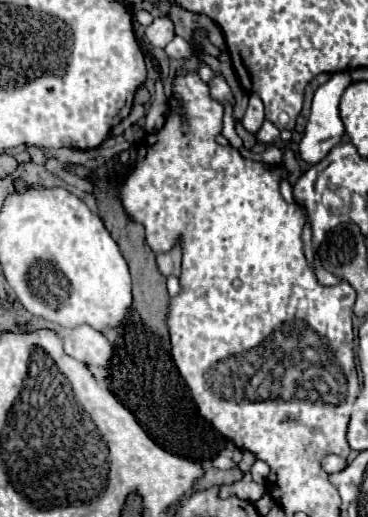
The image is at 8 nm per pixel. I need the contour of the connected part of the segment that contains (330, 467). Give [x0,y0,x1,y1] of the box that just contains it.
[323,456,347,474]

